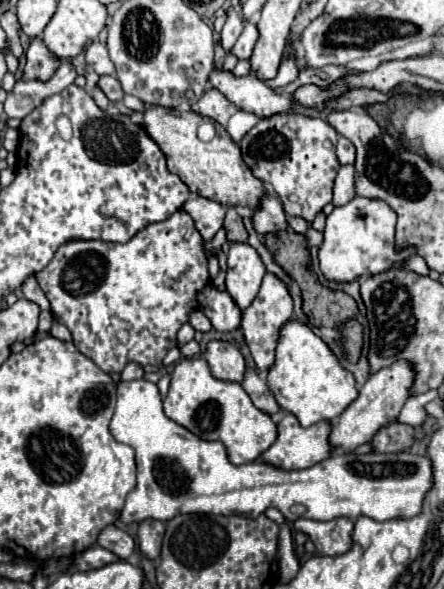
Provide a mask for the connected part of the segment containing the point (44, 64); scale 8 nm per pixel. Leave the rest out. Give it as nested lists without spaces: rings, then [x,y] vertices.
[[[36,38],[26,50],[26,64],[24,64],[22,80],[32,80],[32,78],[48,80],[56,68],[58,68],[58,58],[50,54],[50,50],[42,44],[40,38]]]

